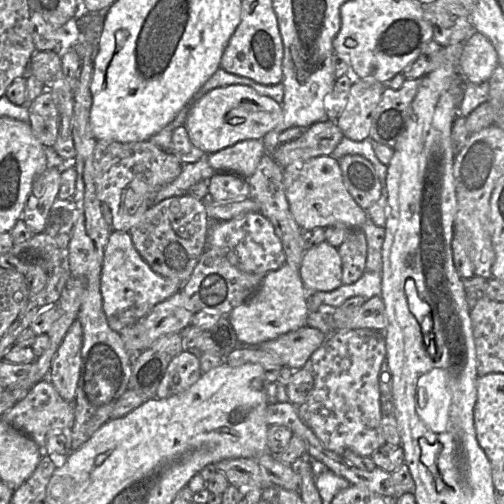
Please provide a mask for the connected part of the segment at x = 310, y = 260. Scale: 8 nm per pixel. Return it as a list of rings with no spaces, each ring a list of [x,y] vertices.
[[[324,241],[306,250],[299,273],[311,294],[337,289],[342,285],[342,259],[338,248]]]

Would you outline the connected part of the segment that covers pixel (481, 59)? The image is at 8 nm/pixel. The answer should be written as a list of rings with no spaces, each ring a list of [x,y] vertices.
[[[478,31],[464,42],[459,59],[459,73],[469,83],[490,79],[498,65],[497,52],[489,39]]]

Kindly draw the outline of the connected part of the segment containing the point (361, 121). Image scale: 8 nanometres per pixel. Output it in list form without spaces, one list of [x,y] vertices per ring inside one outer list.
[[[373,78],[353,83],[347,104],[336,120],[344,137],[362,141],[370,136],[374,111],[386,87]]]

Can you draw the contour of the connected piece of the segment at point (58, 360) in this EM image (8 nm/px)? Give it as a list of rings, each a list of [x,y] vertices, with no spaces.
[[[75,319],[55,354],[46,378],[59,395],[70,403],[74,403],[76,398],[81,370],[82,343],[82,325],[78,319]]]

